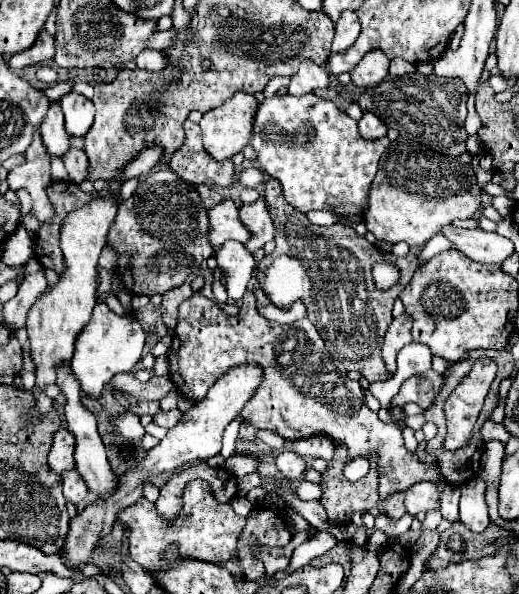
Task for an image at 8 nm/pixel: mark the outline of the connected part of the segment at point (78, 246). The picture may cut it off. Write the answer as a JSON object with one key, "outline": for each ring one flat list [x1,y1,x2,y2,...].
{"outline":[[96,195,86,207,72,211,60,229,60,247,66,261,66,271,60,275,56,287,50,293,42,295,28,313,28,339,30,339,30,355,36,365,36,383,32,387,34,407,30,409,28,423,40,421,50,409,54,409,54,399,50,399,44,389,56,383,56,367,60,363,70,363,74,353,74,339,82,331,82,327,90,321,92,309,96,305,96,265,102,247,106,245,106,235,110,225,114,223,118,211,118,203,112,195,102,199]]}

